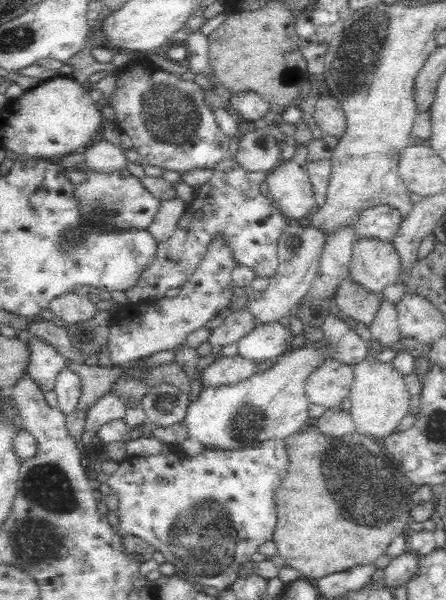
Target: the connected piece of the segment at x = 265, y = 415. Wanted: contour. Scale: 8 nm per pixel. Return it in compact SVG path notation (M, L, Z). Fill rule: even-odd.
M323 336L321 340L307 341L304 346L289 350L276 358L276 362L264 372L257 372L236 384L203 386L203 390L191 400L184 418L188 436L203 444L204 449L243 450L258 447L266 440L282 440L297 431L301 431L308 423L309 403L304 392L304 384L316 368L321 367L328 359L333 359L337 352L337 343Z

